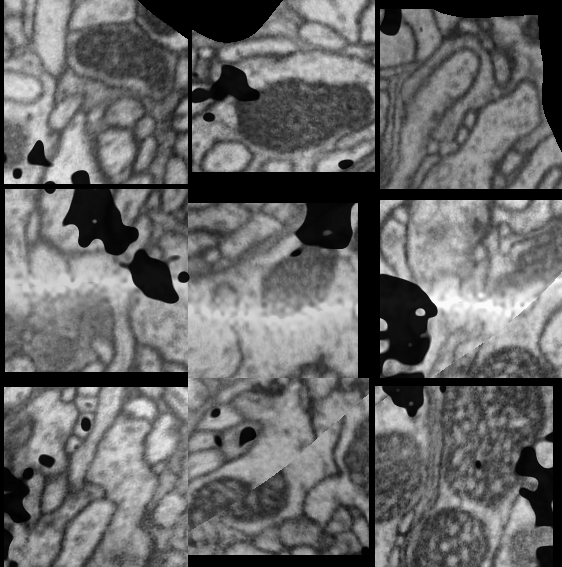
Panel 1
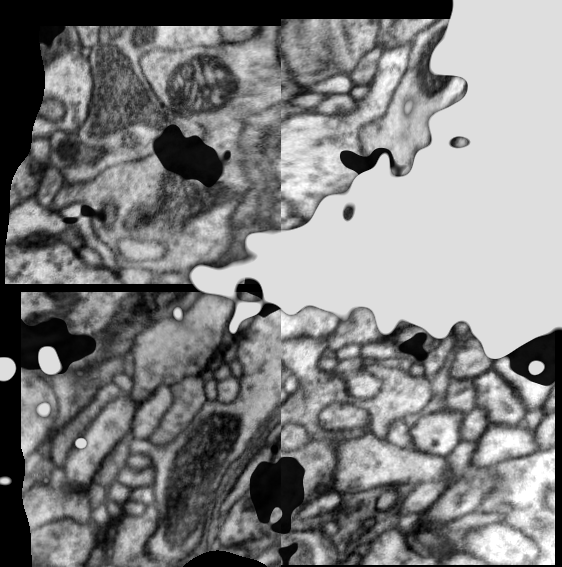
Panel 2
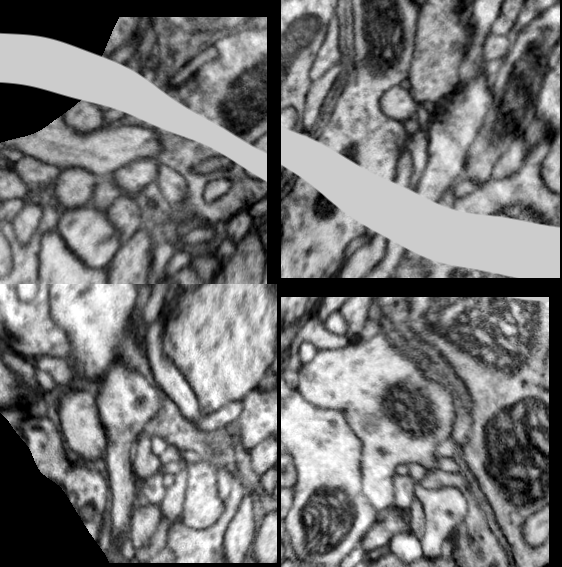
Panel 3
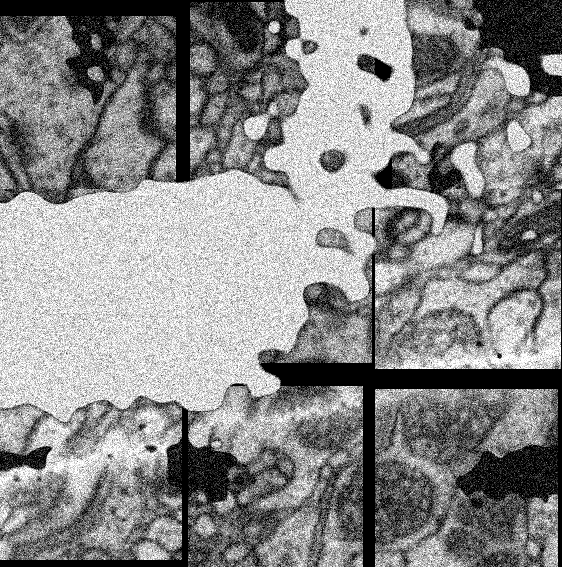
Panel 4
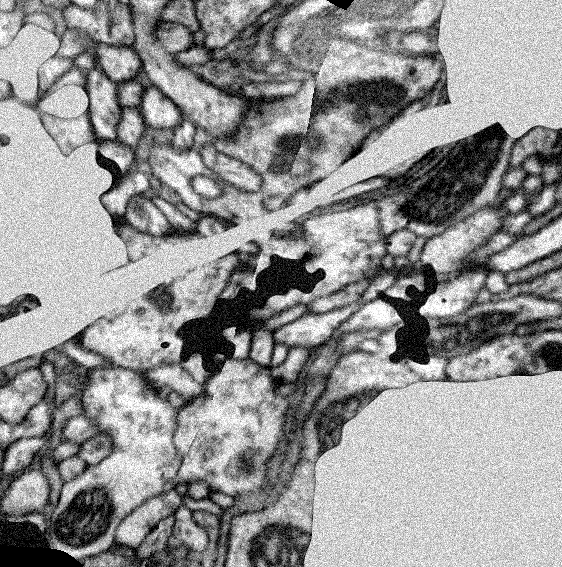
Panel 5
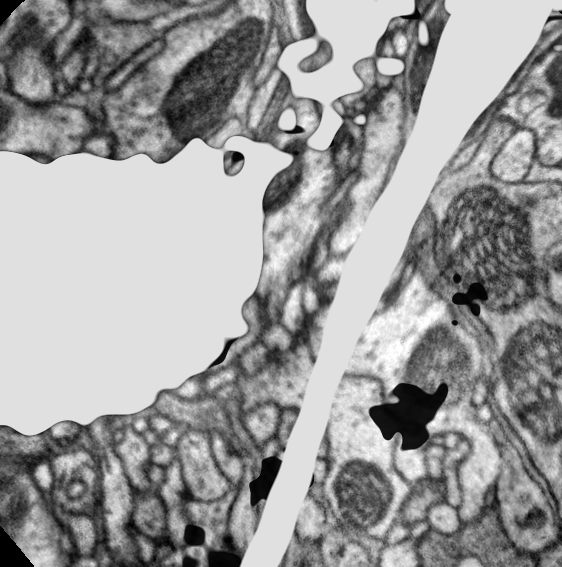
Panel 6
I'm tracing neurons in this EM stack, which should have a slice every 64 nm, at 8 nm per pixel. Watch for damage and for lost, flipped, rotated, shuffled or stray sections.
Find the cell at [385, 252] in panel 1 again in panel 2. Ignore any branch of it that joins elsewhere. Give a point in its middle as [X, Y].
[227, 391]

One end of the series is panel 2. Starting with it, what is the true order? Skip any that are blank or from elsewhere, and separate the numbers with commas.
2, 5, 3, 6, 4, 1

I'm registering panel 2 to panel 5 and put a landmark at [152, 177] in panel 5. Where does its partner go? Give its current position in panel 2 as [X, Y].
[418, 371]

